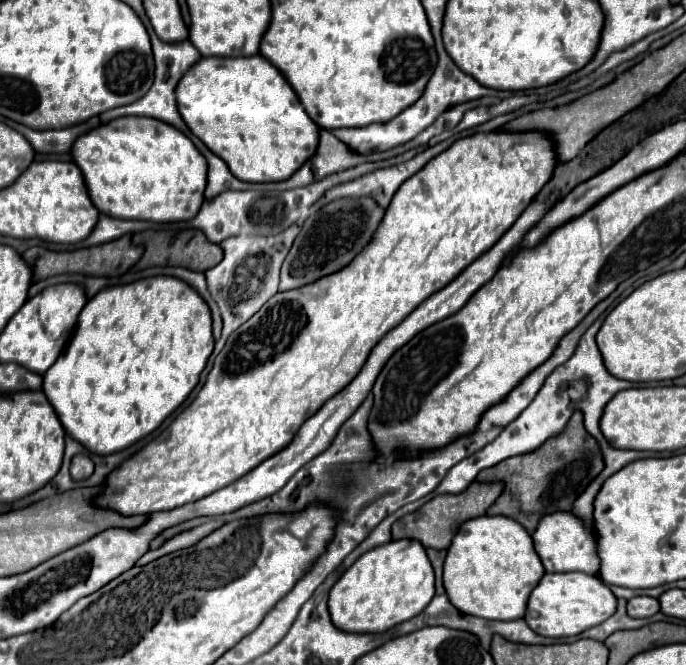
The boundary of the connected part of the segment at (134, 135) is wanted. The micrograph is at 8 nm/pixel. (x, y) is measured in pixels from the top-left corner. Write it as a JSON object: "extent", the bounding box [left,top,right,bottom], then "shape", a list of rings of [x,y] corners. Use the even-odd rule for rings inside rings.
{"extent":[71,117,207,221],"shape":[[[119,117],[83,133],[71,147],[93,205],[119,219],[187,221],[203,203],[207,161],[179,129],[151,117]]]}

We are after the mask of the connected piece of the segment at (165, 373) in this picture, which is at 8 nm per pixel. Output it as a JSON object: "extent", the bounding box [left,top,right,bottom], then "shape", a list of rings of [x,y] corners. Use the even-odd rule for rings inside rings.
{"extent":[43,275,213,455],"shape":[[[157,275],[157,277],[147,277],[147,279],[139,279],[127,285],[113,285],[113,287],[105,287],[103,291],[99,291],[95,297],[91,297],[87,301],[87,305],[83,307],[75,333],[65,349],[65,353],[55,361],[55,365],[51,365],[51,369],[47,369],[47,373],[43,375],[43,393],[47,395],[49,403],[55,407],[59,421],[63,423],[65,431],[79,443],[83,443],[89,451],[97,453],[97,455],[109,455],[115,451],[121,451],[125,447],[129,447],[131,443],[143,439],[145,435],[149,435],[151,431],[155,431],[165,419],[167,415],[171,415],[185,399],[187,395],[195,389],[195,385],[199,383],[199,375],[207,365],[209,355],[213,353],[213,333],[211,333],[211,311],[209,305],[203,301],[203,297],[185,281],[177,279],[177,277],[169,277],[169,275]]]}

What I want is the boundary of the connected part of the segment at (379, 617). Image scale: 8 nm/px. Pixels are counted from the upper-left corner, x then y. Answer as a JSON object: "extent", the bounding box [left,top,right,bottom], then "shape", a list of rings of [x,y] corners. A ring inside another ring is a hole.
{"extent":[329,541,435,633],"shape":[[[389,541],[363,553],[329,591],[329,615],[345,633],[379,633],[419,615],[435,595],[435,575],[419,541]]]}

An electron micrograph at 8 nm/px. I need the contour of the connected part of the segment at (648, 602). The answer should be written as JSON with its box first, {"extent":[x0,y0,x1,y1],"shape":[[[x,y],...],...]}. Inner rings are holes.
{"extent":[627,597,659,617],"shape":[[[633,597],[627,603],[629,617],[651,617],[659,611],[659,601],[653,597]]]}

